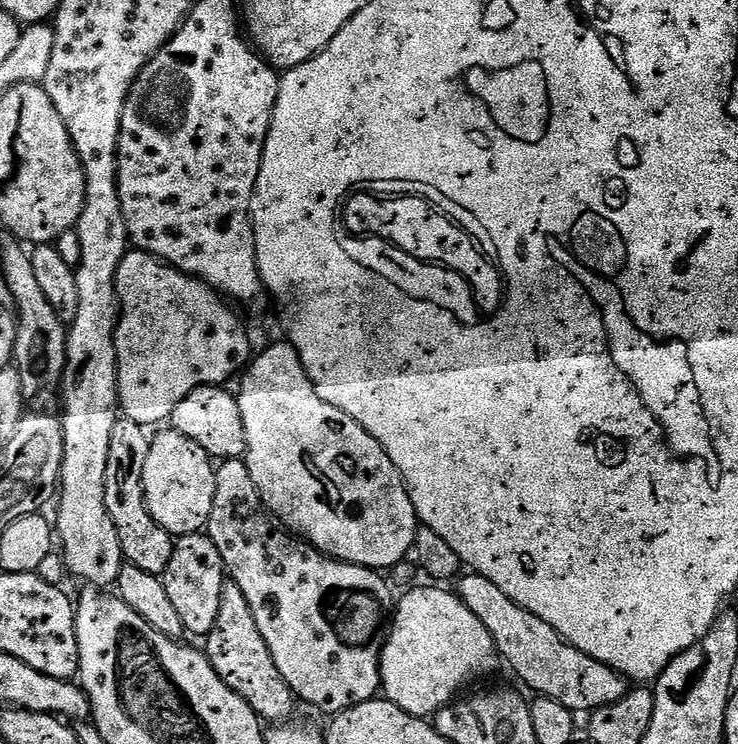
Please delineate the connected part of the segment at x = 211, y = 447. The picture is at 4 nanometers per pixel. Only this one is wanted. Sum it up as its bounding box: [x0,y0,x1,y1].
[170,384,248,461]

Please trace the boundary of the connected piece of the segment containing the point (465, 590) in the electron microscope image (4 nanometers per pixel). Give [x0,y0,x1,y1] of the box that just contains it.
[454,574,630,714]

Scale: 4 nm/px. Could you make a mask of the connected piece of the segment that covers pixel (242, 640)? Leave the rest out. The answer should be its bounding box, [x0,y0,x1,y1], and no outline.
[206,579,298,722]

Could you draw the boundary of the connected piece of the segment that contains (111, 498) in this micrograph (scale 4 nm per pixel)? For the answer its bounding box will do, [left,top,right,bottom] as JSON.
[106,418,174,577]

